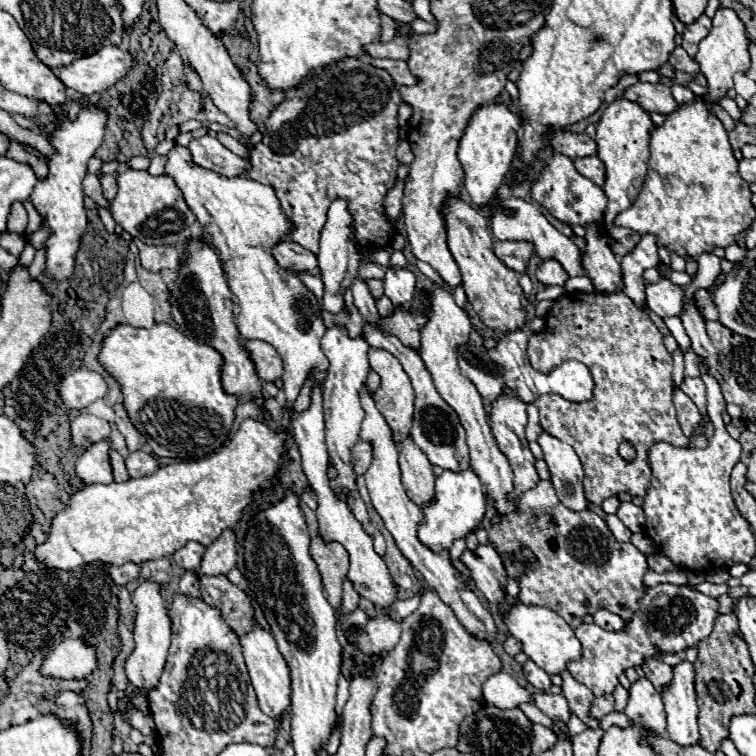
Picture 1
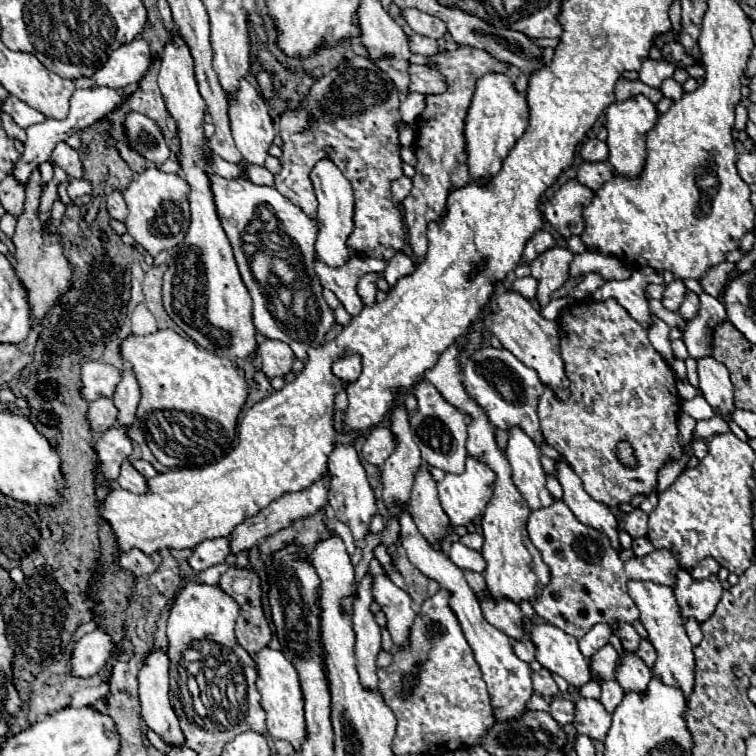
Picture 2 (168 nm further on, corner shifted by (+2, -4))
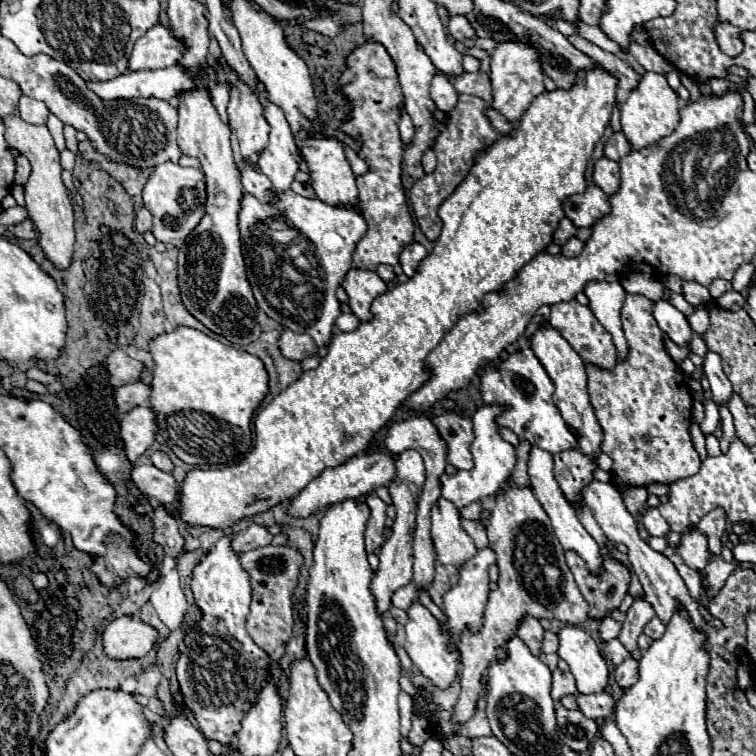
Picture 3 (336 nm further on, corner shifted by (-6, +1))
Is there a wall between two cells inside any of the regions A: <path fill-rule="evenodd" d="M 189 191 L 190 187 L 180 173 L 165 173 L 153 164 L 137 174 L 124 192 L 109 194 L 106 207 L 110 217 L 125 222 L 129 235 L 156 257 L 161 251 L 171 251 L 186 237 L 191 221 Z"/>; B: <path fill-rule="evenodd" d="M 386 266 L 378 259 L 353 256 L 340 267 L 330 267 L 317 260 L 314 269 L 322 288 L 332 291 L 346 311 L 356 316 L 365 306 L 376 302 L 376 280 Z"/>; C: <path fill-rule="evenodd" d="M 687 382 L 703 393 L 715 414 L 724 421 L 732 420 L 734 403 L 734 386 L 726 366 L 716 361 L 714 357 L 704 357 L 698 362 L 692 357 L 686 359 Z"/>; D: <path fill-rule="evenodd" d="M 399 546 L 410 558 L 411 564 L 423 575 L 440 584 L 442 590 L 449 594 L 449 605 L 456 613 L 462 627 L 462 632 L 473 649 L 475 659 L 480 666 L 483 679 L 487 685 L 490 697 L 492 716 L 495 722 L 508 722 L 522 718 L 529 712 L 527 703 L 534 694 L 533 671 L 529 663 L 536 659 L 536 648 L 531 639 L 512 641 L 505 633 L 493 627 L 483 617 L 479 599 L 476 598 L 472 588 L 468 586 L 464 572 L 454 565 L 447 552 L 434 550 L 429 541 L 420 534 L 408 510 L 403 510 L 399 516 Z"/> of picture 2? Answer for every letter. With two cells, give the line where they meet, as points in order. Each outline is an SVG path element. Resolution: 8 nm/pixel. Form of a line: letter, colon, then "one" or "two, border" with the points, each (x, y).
A: two, border (123, 192), (123, 201), (128, 211), (124, 219), (125, 221)
B: two, border (380, 273), (376, 271), (368, 272), (357, 283), (357, 294), (364, 306)
C: two, border (697, 362), (698, 376), (700, 389)
D: two, border (513, 641), (513, 652), (528, 664)

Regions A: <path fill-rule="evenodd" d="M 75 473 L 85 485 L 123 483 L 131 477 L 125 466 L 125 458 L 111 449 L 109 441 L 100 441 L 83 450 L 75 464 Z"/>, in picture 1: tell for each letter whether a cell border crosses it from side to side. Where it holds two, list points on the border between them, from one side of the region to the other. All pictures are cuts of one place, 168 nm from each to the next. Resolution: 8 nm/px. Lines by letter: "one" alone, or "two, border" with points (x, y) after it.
A: two, border (111, 449), (107, 454), (114, 480)

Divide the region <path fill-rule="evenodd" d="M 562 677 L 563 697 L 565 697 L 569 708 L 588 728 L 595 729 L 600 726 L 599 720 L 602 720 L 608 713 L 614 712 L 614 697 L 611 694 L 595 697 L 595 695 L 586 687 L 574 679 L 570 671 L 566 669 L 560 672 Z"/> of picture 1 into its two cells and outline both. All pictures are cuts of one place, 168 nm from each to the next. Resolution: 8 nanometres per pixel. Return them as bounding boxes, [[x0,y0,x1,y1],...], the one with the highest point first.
[[559,669,600,729],[588,694,614,720]]

